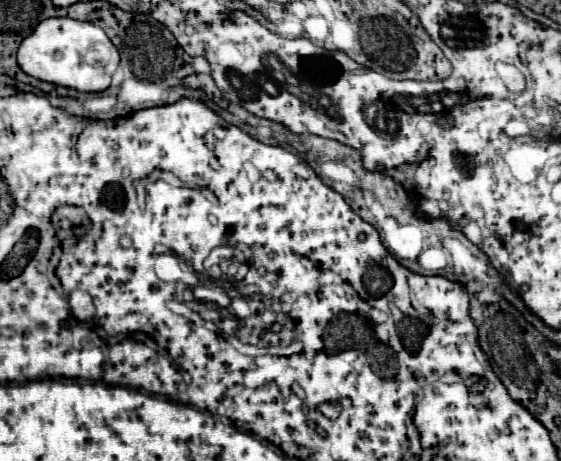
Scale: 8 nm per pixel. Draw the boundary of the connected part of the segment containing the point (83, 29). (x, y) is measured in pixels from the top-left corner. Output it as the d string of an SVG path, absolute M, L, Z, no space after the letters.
M47 18L19 46L19 66L33 78L73 88L77 92L103 92L111 84L111 76L119 66L119 52L107 38L105 30L73 18Z

